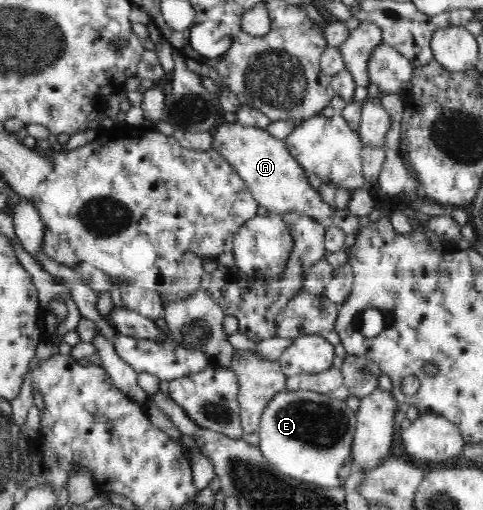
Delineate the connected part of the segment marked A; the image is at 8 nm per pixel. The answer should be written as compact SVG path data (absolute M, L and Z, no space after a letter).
M221 120L213 131L212 149L215 149L235 169L244 180L258 205L266 207L269 213L282 215L286 212L298 212L308 215L325 228L336 226L344 233L358 235L360 221L348 208L336 209L328 205L310 182L303 167L292 157L284 140L273 137L268 130L243 126L236 122Z

